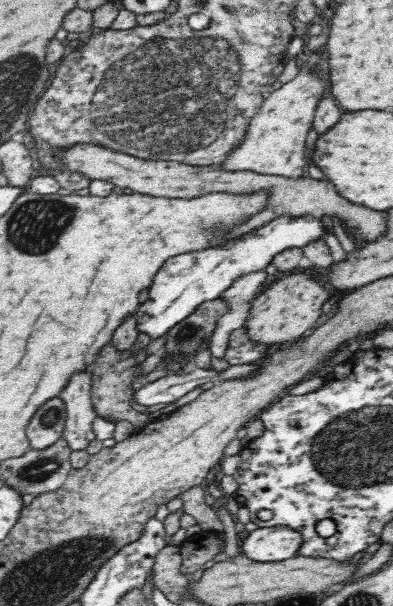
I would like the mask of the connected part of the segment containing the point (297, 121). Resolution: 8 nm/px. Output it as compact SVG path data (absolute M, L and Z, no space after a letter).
M305 46L303 57L318 55L319 60L313 68L308 61L299 68L296 76L287 83L276 84L265 97L256 115L248 125L246 137L238 149L228 155L224 167L226 169L242 169L282 177L300 177L306 167L306 137L318 109L318 103L324 99L328 91L329 75L325 75L322 63L327 61L327 48L321 46L312 50Z

